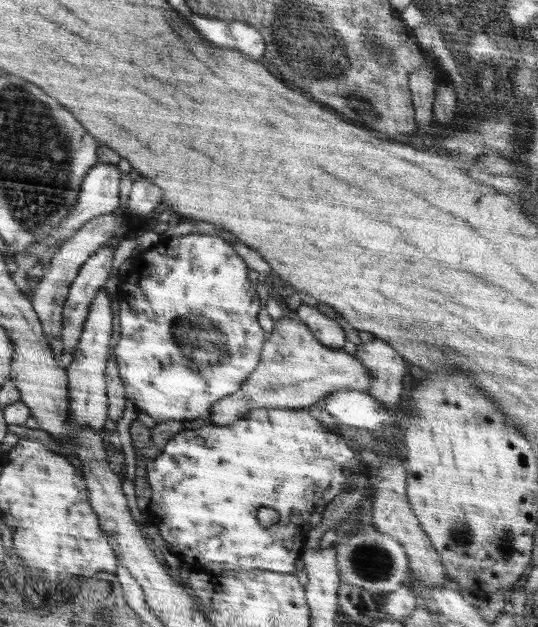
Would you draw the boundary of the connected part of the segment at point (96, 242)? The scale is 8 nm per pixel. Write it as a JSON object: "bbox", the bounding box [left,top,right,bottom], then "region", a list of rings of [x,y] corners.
{"bbox":[33,212,126,343],"region":[[[112,212],[100,215],[95,220],[89,220],[85,225],[82,225],[77,235],[62,245],[59,251],[54,255],[48,274],[44,277],[36,293],[33,295],[34,307],[38,310],[42,318],[43,325],[45,325],[46,337],[49,338],[50,343],[53,343],[56,337],[59,337],[62,342],[65,343],[65,305],[71,293],[70,288],[74,284],[74,281],[78,279],[82,265],[103,245],[109,245],[114,240],[121,239],[126,228],[126,218],[122,213]]]}

